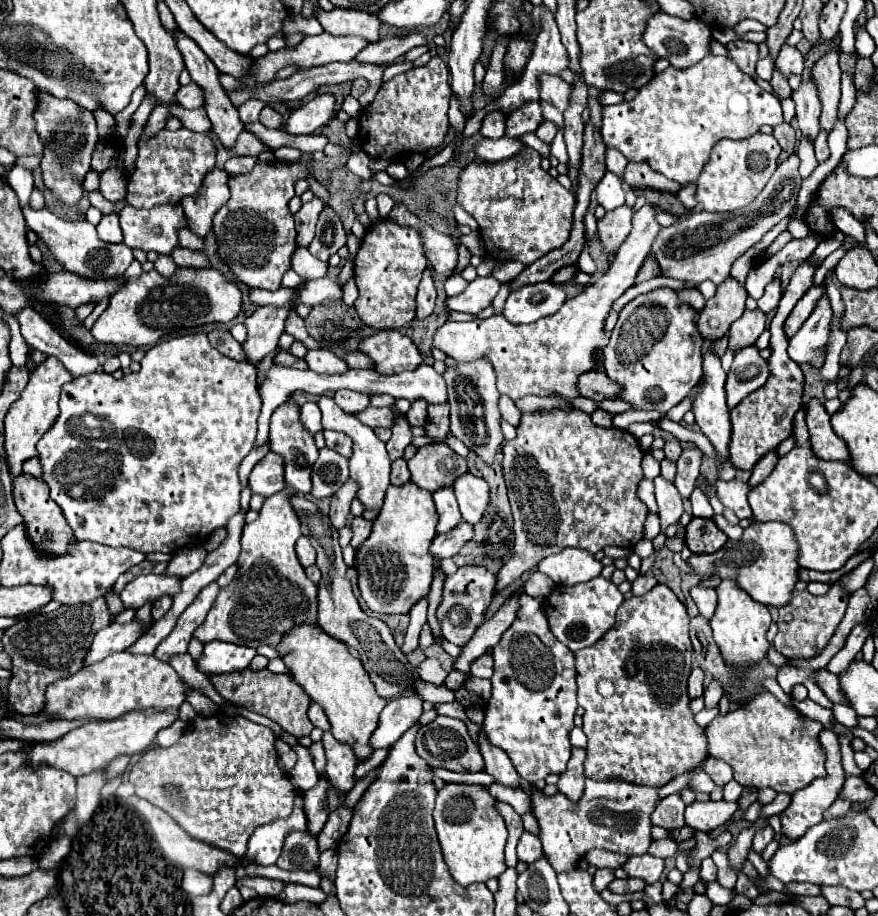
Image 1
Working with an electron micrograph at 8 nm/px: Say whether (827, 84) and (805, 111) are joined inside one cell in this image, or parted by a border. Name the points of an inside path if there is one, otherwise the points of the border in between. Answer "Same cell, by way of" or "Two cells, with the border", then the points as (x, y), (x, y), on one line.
Two cells, with the border (811, 78), (814, 78), (815, 82), (817, 83), (819, 96), (822, 102), (819, 126)

